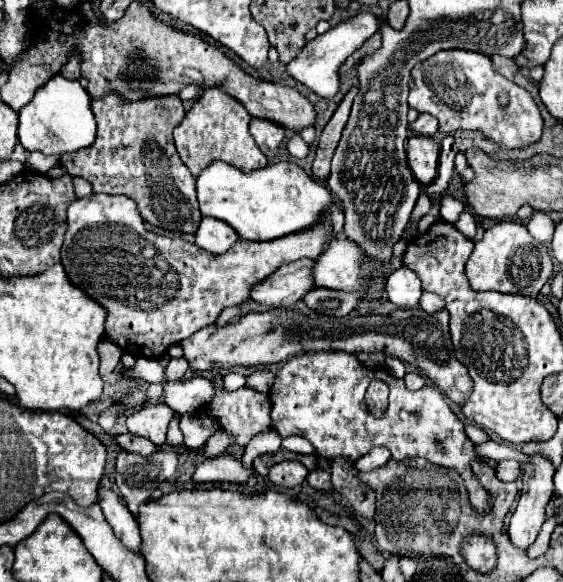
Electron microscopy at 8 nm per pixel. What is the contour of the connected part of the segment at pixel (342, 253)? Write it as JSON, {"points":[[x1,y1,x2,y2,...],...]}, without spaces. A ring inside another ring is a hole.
{"points":[[334,237,330,241,330,245,326,247,326,251,316,259,316,265,314,265,314,281,316,281,316,287,326,287,326,289,334,289,334,291,346,291,346,293,364,293,364,299,366,301,382,301,382,293,384,293,384,287,386,287,386,279,390,273,394,273,396,269,400,269,404,263,402,263,402,257,406,253,406,247,408,243,406,241,398,241,398,245,394,245,394,255,390,257,390,261,376,261,372,257,368,257,358,243,350,241,348,237],[368,263,376,269,376,273,372,275,362,275,362,265]]}

